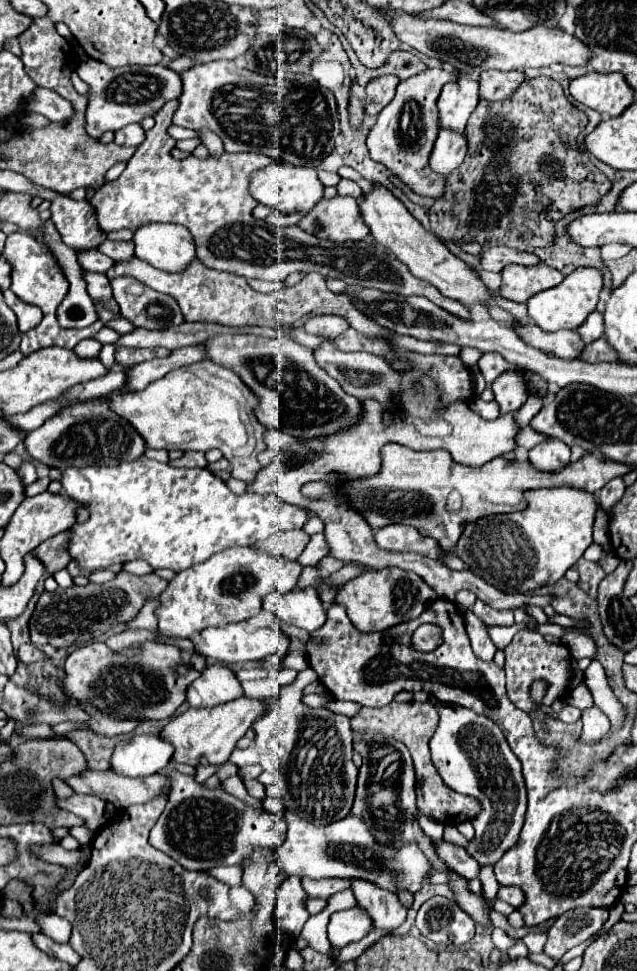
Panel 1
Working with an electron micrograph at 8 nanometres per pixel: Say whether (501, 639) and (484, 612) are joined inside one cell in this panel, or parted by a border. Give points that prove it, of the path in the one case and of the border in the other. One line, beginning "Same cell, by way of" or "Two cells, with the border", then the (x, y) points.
Two cells, with the border (488, 627), (508, 627), (515, 624)

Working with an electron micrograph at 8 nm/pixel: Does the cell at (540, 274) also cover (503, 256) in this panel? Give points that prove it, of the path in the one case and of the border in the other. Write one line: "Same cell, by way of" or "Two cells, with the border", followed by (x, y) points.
Two cells, with the border (501, 273), (506, 266), (512, 264), (531, 266), (534, 264), (539, 264), (540, 262)

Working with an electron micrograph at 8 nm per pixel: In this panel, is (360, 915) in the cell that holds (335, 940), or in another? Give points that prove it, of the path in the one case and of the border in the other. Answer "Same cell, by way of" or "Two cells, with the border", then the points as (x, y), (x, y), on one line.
Same cell, by way of (342, 934)

